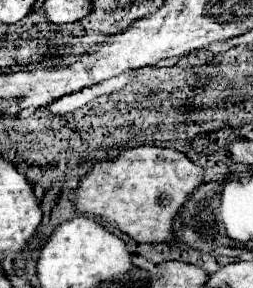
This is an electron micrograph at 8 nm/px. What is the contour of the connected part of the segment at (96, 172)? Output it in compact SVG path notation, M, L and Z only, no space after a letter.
M140 145L94 165L80 179L72 203L78 213L102 217L140 243L166 243L172 239L174 215L200 181L202 169L184 153Z

